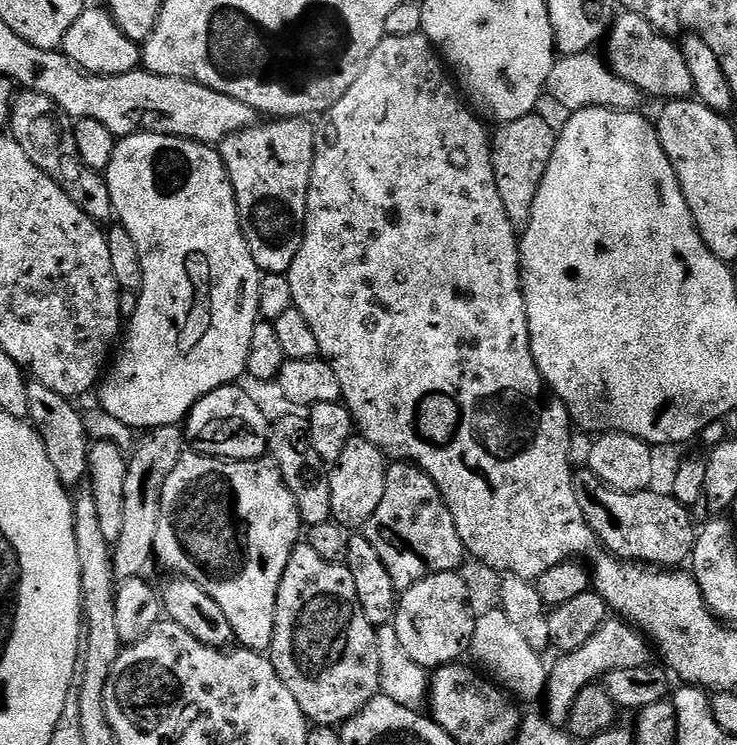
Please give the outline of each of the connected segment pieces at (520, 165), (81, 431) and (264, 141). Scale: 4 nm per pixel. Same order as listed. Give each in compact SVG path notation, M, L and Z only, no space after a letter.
M535 114L501 124L495 130L497 132L491 137L494 182L502 198L502 207L506 209L506 218L510 218L510 226L517 234L523 234L530 226L534 198L538 198L538 186L542 186L542 178L546 178L546 166L550 166L550 154L554 154L558 134Z
M29 383L27 419L46 446L46 454L50 458L50 463L54 465L55 472L58 473L58 482L62 482L62 486L66 489L76 490L88 478L90 439L88 440L88 428L84 425L79 410L72 404L75 403L69 397L58 394L58 390L50 390L50 386Z
M272 118L264 123L268 124L257 122L251 128L243 128L234 134L230 134L226 139L220 141L218 151L228 171L230 182L234 186L234 198L238 206L238 218L242 226L242 234L246 238L248 249L254 258L254 262L260 267L261 273L286 274L290 270L294 258L298 258L298 250L302 246L302 238L304 237L304 223L306 222L306 214L308 213L308 191L310 190L310 178L312 177L312 163L316 157L317 129L315 127L311 128L308 125L311 123L304 118Z

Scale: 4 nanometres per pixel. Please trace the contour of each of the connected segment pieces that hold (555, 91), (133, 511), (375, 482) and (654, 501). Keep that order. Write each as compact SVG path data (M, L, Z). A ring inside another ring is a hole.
M592 52L557 57L555 66L551 68L546 92L572 111L610 108L624 112L637 112L641 111L643 104L646 103L645 94L640 88L618 78L605 61Z
M175 424L162 426L151 429L145 436L148 437L137 446L136 453L131 453L126 470L126 487L122 489L122 495L126 498L126 507L122 510L122 534L118 534L118 542L112 549L112 566L117 581L144 576L148 563L153 563L156 550L154 537L158 534L158 518L162 506L162 486L166 486L166 478L170 478L170 472L186 454L186 432L183 427Z
M356 434L350 442L346 442L346 450L342 450L342 458L338 458L336 463L331 465L328 473L332 519L336 523L341 524L346 530L363 529L370 514L378 510L378 505L382 502L382 494L386 494L388 465L389 461L384 453L366 437Z
M580 466L573 471L572 485L574 498L578 498L578 506L582 506L582 514L596 536L597 541L614 556L621 560L630 560L649 566L659 566L664 570L672 570L689 559L692 555L692 544L696 540L697 525L692 525L692 512L680 504L675 496L663 496L646 492L623 492L614 490L610 485L603 484L588 467Z

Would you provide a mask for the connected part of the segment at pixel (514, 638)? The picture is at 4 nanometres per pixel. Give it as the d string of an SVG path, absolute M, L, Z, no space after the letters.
M493 608L477 615L469 647L471 655L474 654L475 658L490 672L488 674L495 683L513 697L534 700L541 699L545 695L549 673L547 663L544 664L541 653L527 645L519 629L511 624L510 618L506 617L504 611Z

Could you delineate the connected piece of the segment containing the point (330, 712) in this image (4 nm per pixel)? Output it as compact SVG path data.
M308 543L297 544L278 586L270 659L313 725L342 726L380 692L376 630L362 614L347 564L326 562Z

